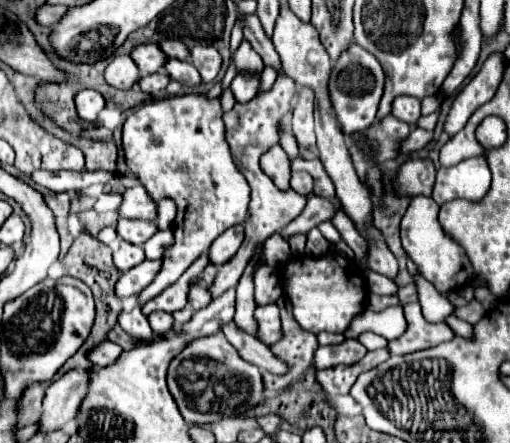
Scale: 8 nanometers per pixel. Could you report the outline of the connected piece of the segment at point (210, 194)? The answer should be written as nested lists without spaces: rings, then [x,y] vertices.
[[[186,94],[146,104],[132,112],[124,124],[122,146],[128,170],[138,176],[154,200],[170,196],[178,206],[174,246],[164,252],[160,274],[140,292],[140,306],[174,284],[200,254],[208,252],[210,244],[226,228],[246,220],[250,188],[238,172],[224,140],[222,114],[218,98],[206,100],[200,94]]]

